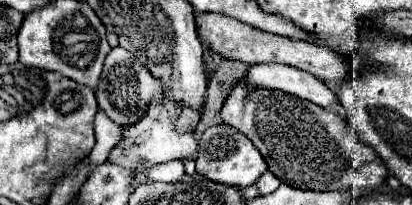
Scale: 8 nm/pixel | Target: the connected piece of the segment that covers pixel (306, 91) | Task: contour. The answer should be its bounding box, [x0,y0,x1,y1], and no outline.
[246,63,338,109]

